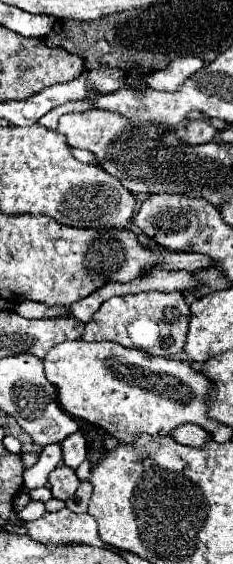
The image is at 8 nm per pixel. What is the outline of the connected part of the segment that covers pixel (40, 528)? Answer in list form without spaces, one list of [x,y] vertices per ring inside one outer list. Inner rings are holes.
[[[67,507],[57,513],[45,513],[41,519],[27,521],[25,529],[31,539],[51,547],[69,543],[105,547],[105,543],[99,539],[95,519],[89,513],[73,513]]]

